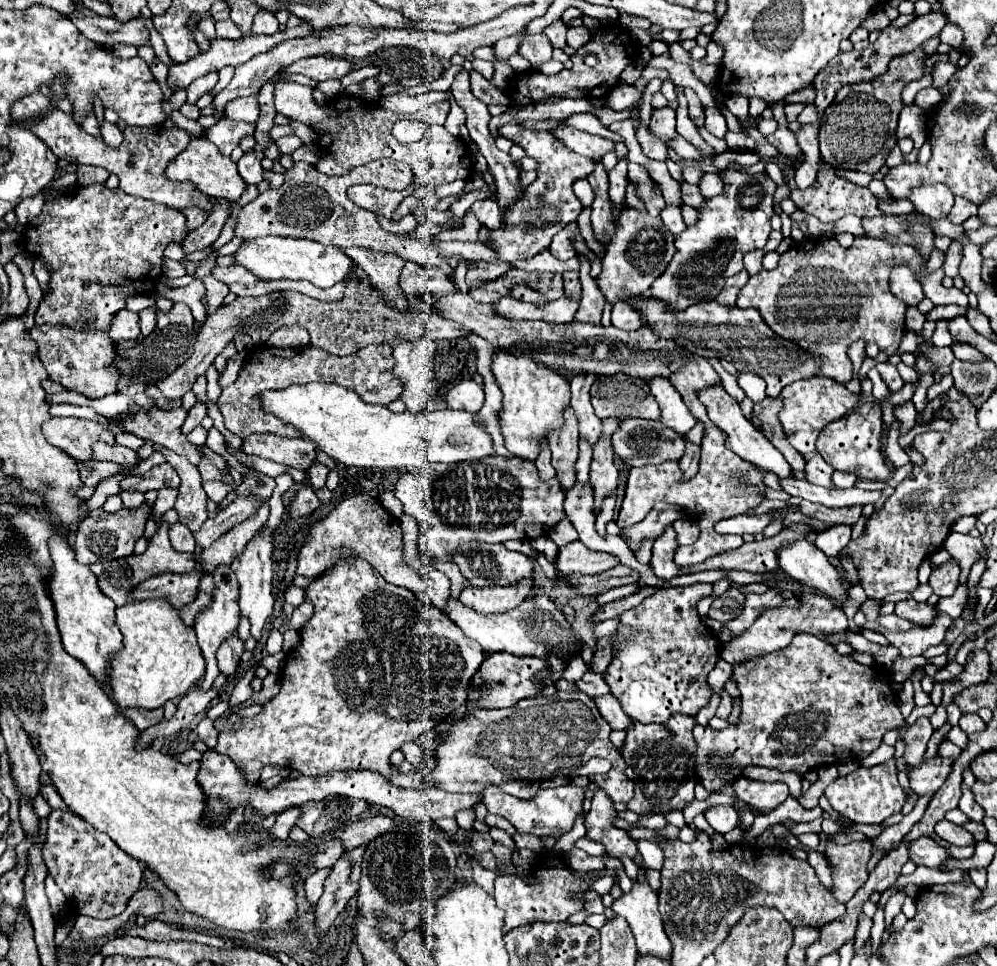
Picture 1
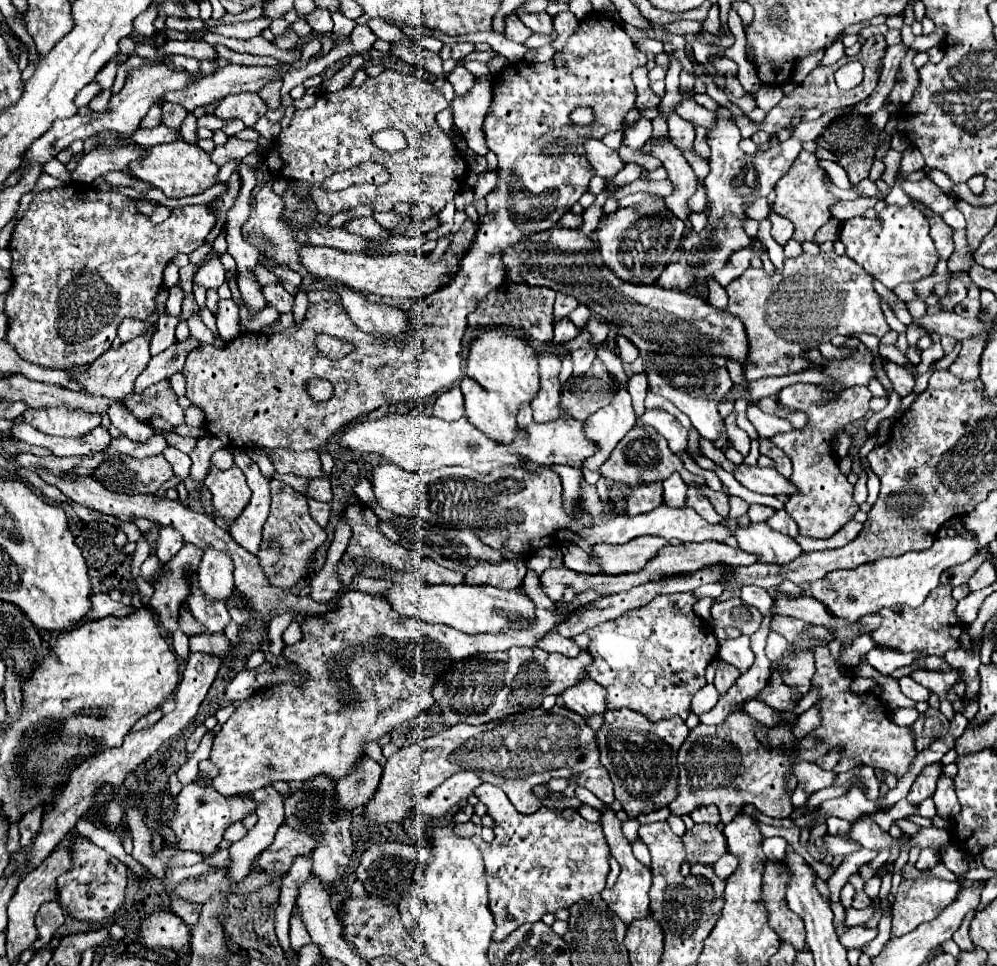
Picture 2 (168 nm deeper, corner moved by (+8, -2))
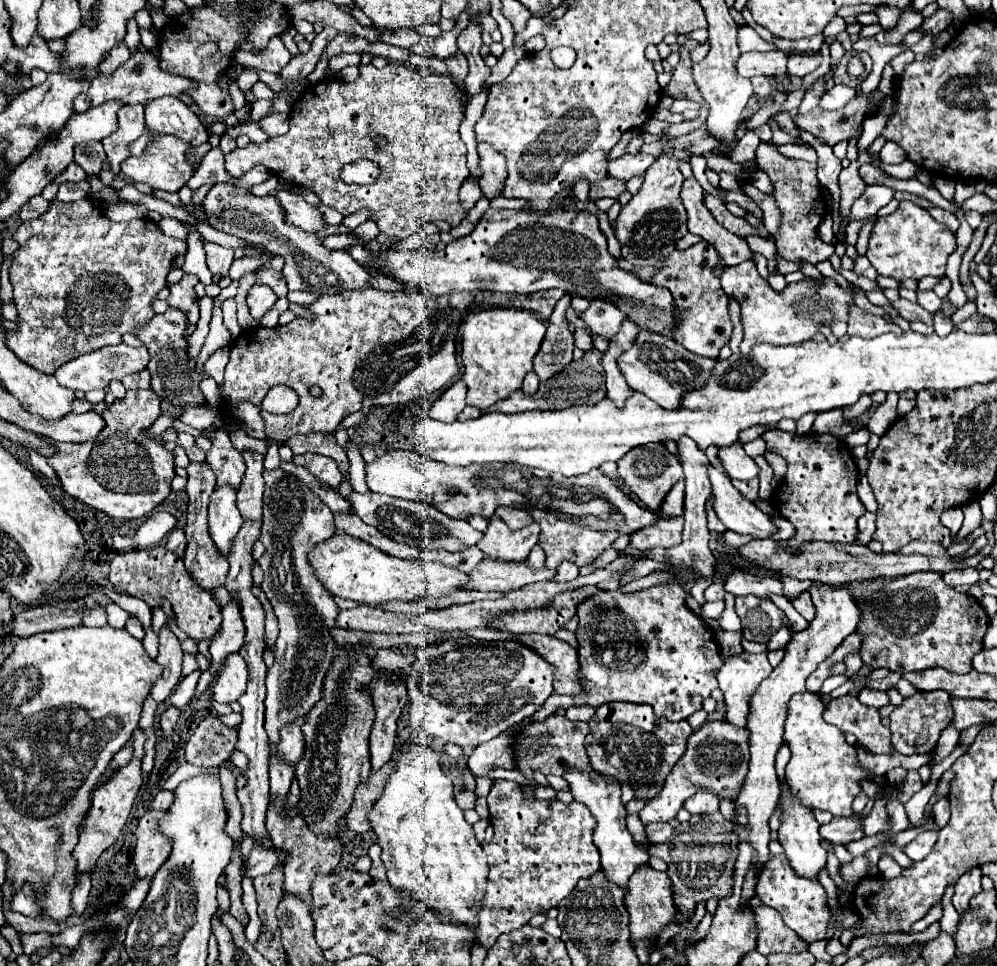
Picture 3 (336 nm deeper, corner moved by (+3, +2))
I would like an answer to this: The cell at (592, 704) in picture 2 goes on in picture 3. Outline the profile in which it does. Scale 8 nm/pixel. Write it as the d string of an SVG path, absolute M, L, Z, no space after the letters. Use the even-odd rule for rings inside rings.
M521 635L521 643L527 643L527 647L531 647L557 667L553 681L555 693L581 695L581 679L579 679L581 665L577 659L577 649L551 635Z

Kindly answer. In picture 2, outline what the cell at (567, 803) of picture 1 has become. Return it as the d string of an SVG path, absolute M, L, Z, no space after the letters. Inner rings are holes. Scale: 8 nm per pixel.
M488 783L476 787L474 795L488 807L488 815L496 821L496 837L484 851L490 895L488 909L496 923L494 941L504 941L520 925L536 923L544 913L570 907L580 897L600 893L606 887L610 865L600 823L582 819L576 809L552 811L542 807L532 815L522 815L502 789Z

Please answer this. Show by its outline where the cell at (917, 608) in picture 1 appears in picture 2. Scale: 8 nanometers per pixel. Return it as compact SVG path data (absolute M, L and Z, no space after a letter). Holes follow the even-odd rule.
M938 585L934 591L930 591L930 595L926 597L926 601L920 607L900 605L896 609L888 607L888 609L880 611L882 623L870 637L876 647L894 649L900 653L914 651L914 653L918 653L918 659L928 657L928 655L944 657L946 651L960 647L960 635L964 631L964 623L954 613L956 603L958 601L952 597L952 587Z

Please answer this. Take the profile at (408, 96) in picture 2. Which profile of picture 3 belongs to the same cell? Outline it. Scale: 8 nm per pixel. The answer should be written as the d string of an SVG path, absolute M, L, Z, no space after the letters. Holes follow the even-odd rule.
M389 63L385 69L375 69L373 65L363 65L359 79L353 83L329 79L309 85L297 103L293 103L289 131L285 135L271 137L265 143L249 143L243 149L233 149L225 155L225 171L231 177L239 177L253 165L263 165L267 171L287 183L311 187L319 195L321 203L343 215L349 215L361 207L369 207L373 211L373 219L381 225L381 233L377 237L381 247L389 247L393 239L401 241L417 233L427 221L441 219L455 227L465 217L465 211L457 203L457 191L469 177L465 165L465 143L457 131L459 123L463 121L463 105L455 93L457 85L451 81L451 77L431 73L427 67ZM357 159L371 159L379 165L385 165L385 171L371 185L347 185L339 179L339 171L345 163Z

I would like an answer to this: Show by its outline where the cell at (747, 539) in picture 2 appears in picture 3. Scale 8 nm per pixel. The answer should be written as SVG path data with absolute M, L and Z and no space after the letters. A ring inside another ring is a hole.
M709 467L709 481L715 495L713 509L729 531L749 535L753 539L767 539L775 535L777 527L773 525L771 517L757 509L755 503L741 497L739 491L717 467Z

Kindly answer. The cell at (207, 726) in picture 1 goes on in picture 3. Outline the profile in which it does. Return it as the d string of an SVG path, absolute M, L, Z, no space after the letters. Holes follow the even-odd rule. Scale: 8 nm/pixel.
M205 717L185 747L185 759L193 765L213 767L229 759L237 733L225 727L219 717Z

